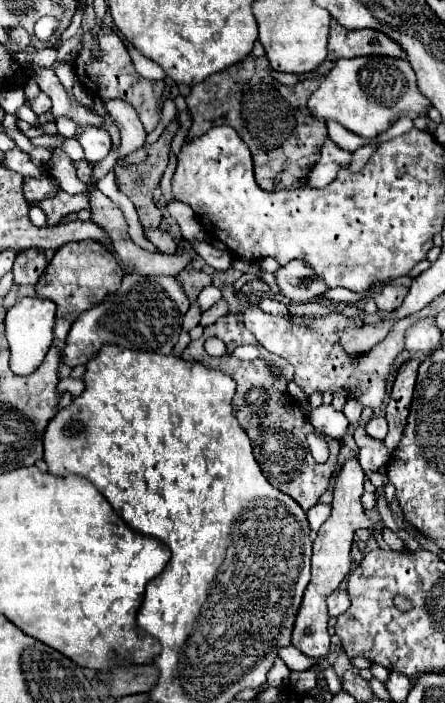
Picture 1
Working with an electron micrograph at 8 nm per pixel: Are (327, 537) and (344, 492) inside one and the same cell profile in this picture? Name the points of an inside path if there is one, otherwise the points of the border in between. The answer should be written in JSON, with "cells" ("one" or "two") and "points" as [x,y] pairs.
{"cells":"one","points":[[339,515]]}

